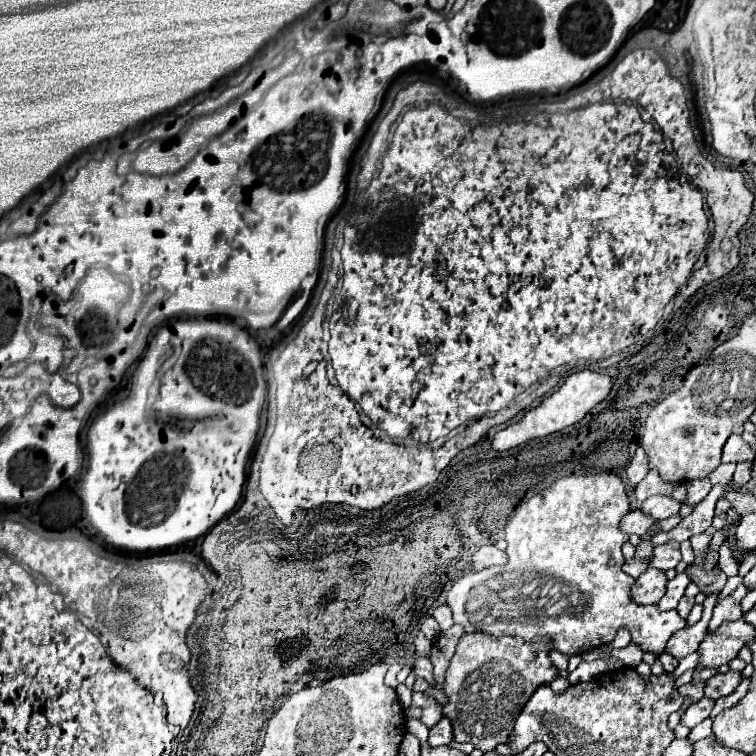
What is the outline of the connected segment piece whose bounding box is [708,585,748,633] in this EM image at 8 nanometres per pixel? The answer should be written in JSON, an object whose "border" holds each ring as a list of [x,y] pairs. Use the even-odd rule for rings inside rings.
{"border":[[[740,585],[734,593],[730,593],[728,597],[724,597],[722,601],[716,603],[714,607],[714,615],[710,619],[710,625],[708,625],[708,633],[716,631],[716,627],[724,621],[734,621],[734,619],[740,619],[740,601],[742,597],[748,593],[748,589],[744,585]]]}

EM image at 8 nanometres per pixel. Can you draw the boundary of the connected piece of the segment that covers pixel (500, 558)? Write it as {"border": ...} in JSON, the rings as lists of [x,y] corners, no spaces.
{"border":[[[484,545],[480,547],[474,557],[472,557],[472,563],[474,563],[474,569],[480,571],[480,569],[486,569],[486,567],[492,567],[492,565],[504,565],[506,563],[506,553],[496,549],[494,545]]]}

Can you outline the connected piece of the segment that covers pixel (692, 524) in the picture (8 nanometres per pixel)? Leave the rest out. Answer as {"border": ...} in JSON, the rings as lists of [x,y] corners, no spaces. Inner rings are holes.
{"border":[[[722,485],[712,487],[712,491],[708,493],[708,497],[706,497],[704,501],[700,501],[700,503],[694,507],[694,511],[692,511],[688,517],[684,517],[674,529],[656,533],[656,535],[652,537],[652,545],[656,547],[656,545],[662,545],[662,543],[666,543],[666,541],[672,541],[672,539],[674,539],[674,541],[686,541],[686,539],[690,539],[692,535],[704,533],[704,531],[710,527],[710,523],[712,523],[714,505],[716,505],[716,501],[722,497],[722,493],[724,493],[724,487],[722,487]]]}

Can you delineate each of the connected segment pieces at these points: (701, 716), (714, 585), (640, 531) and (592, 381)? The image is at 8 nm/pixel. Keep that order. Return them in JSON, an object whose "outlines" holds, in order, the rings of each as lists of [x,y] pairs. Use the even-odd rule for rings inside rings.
{"outlines":[[[[704,697],[704,699],[700,699],[700,701],[694,703],[694,705],[690,705],[690,707],[684,711],[684,715],[680,717],[680,723],[692,729],[692,727],[696,727],[700,721],[704,721],[704,719],[710,715],[712,707],[714,707],[714,701]]],[[[696,559],[690,567],[688,567],[688,575],[694,583],[698,583],[700,591],[706,593],[706,595],[712,595],[712,593],[720,593],[724,583],[726,583],[726,575],[722,571],[716,571],[716,569],[710,569],[710,571],[704,571],[702,565],[704,565],[704,559]]],[[[630,511],[628,515],[624,515],[624,519],[620,521],[620,531],[628,533],[628,535],[646,535],[650,531],[650,527],[656,521],[648,515],[644,515],[642,511]]],[[[580,371],[580,373],[572,373],[564,385],[554,391],[550,397],[546,397],[538,407],[530,409],[524,413],[524,417],[512,425],[508,425],[506,429],[498,431],[494,435],[494,439],[490,441],[492,449],[496,451],[506,451],[510,447],[516,447],[524,441],[530,441],[530,439],[540,439],[540,437],[546,437],[558,429],[564,429],[576,421],[580,421],[592,407],[596,407],[612,389],[612,379],[608,375],[602,375],[602,373],[596,373],[596,371]]]]}

